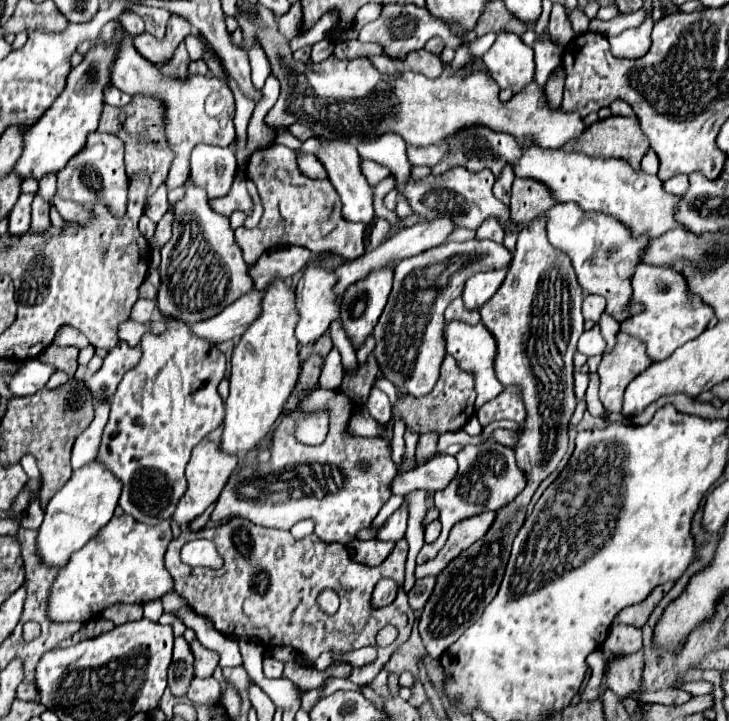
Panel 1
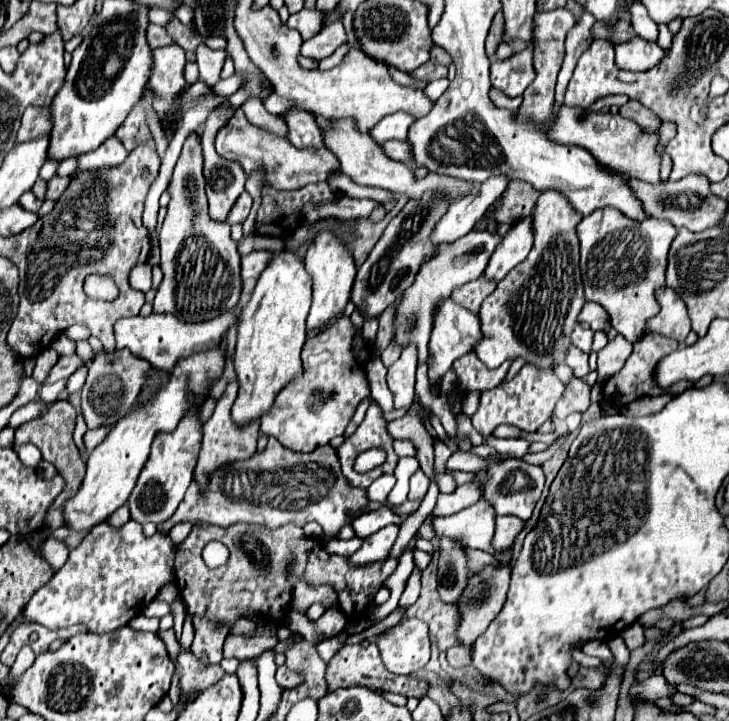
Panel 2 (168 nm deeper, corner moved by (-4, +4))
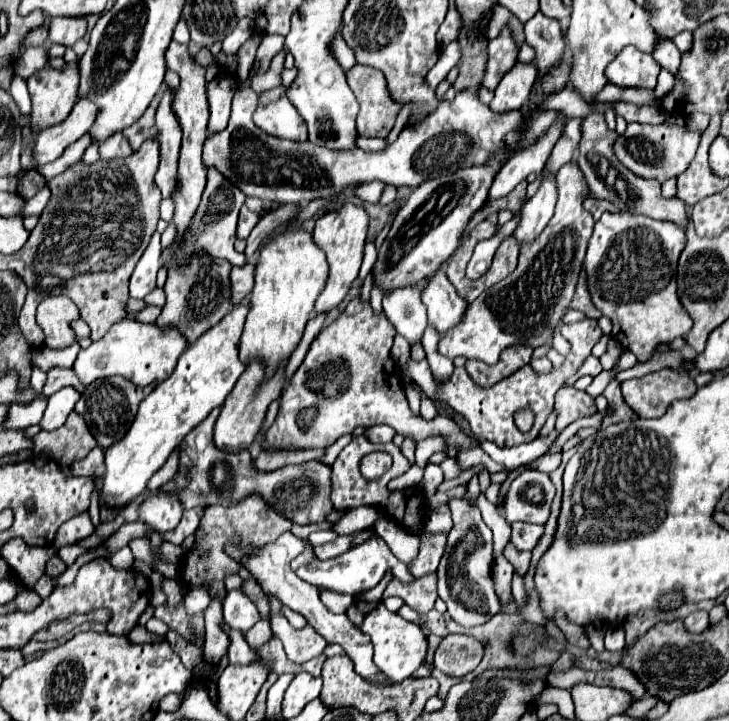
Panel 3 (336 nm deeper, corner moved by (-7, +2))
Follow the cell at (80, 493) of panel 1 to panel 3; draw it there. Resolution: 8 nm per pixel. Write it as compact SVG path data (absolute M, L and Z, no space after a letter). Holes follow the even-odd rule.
M250 304L234 306L216 326L206 330L192 346L188 346L188 350L182 352L172 376L160 382L156 390L140 402L128 434L122 442L116 442L106 450L102 498L108 506L124 506L140 496L152 474L160 470L184 436L194 430L214 410L214 406L224 404L240 374L246 370L246 362L238 358L238 344L248 310Z

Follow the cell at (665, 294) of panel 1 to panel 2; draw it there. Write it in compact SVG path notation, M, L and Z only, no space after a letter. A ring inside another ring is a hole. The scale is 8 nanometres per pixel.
M667 284L655 290L655 298L661 306L661 312L647 320L647 328L655 334L669 336L669 338L677 340L679 344L683 344L689 330L691 330L691 322L689 322L689 316L687 316L685 302Z

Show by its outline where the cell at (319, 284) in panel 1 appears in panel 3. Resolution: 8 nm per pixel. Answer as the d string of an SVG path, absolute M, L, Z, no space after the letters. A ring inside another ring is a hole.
M344 202L336 210L330 210L330 212L322 214L316 220L314 240L326 252L328 266L330 266L326 286L324 286L324 290L320 292L320 296L316 300L316 312L318 314L338 308L338 304L346 298L352 282L358 278L366 234L368 234L368 214L366 214L366 210L362 206L356 206L352 202Z

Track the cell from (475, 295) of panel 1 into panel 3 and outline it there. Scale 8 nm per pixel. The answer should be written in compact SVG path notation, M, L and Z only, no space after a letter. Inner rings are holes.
M548 174L542 178L538 192L522 208L522 220L514 232L514 238L520 244L532 242L532 238L538 238L538 234L546 228L546 222L550 222L550 214L554 214L556 198L556 180L554 174Z

